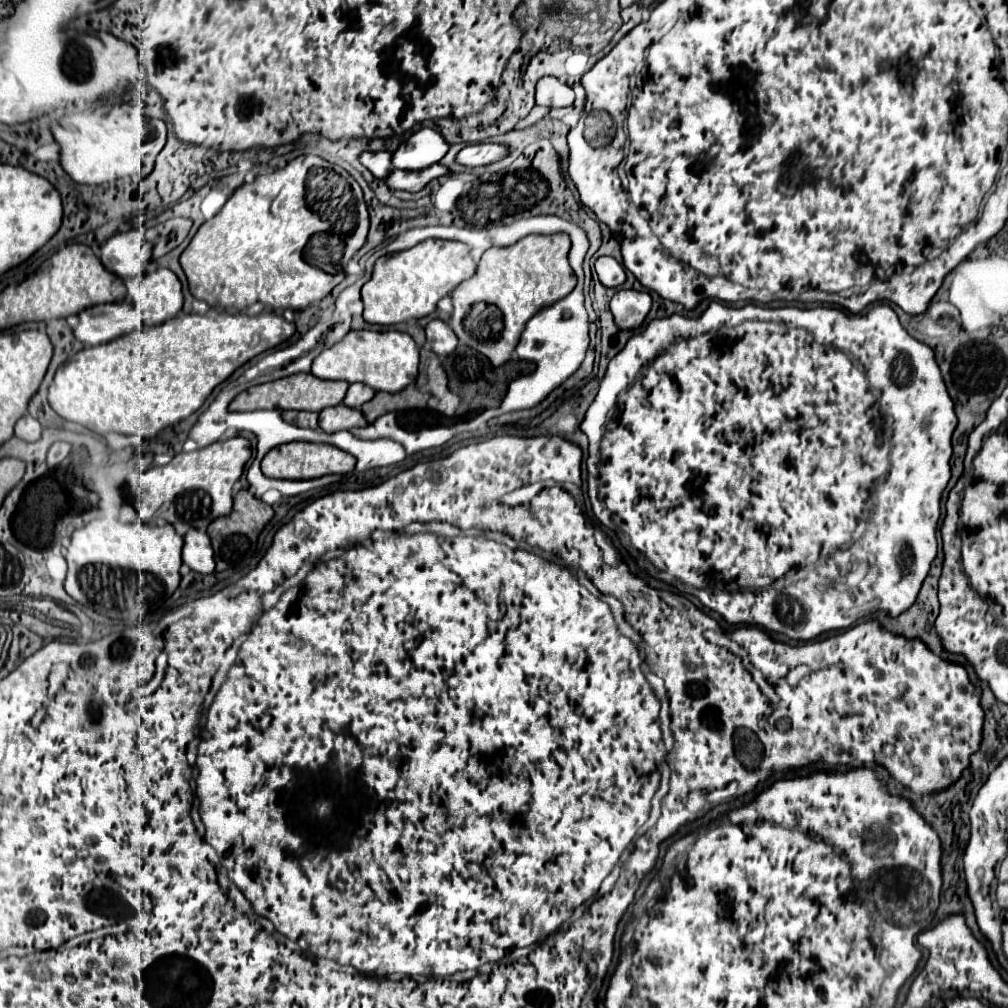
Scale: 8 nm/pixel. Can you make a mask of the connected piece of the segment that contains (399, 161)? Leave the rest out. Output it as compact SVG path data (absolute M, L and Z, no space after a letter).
M422 127L408 141L404 141L392 159L392 167L396 169L426 169L438 163L450 149L450 143L434 129Z

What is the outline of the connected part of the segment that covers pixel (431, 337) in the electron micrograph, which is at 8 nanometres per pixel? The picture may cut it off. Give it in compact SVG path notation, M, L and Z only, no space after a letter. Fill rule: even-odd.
M432 319L428 323L428 327L426 327L426 339L432 345L432 351L436 355L440 355L440 357L450 355L456 349L456 343L458 343L456 333L442 319Z

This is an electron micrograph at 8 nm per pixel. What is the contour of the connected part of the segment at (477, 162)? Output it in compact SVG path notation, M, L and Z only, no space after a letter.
M488 141L482 145L472 145L472 147L462 149L458 155L458 163L466 165L466 167L486 167L486 165L504 161L510 153L512 153L510 145L498 143L498 141Z

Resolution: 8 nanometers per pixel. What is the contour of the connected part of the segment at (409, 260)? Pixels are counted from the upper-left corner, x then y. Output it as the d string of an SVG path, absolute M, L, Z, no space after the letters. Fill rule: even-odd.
M426 239L412 249L380 257L372 279L362 287L364 319L376 325L396 325L408 319L420 319L436 309L436 303L475 274L478 261L472 259L469 245L442 239Z

